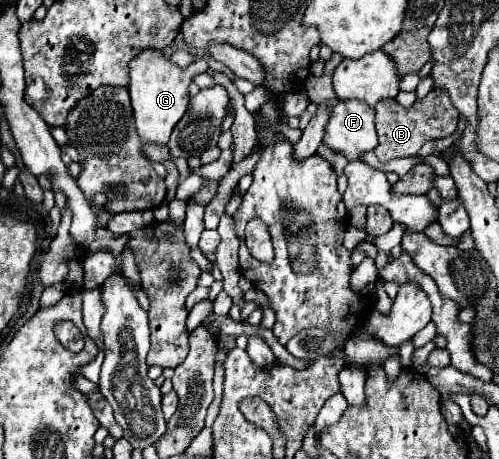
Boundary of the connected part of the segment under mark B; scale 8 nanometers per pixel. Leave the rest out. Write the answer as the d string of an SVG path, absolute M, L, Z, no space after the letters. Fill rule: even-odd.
M434 88L426 98L416 100L410 108L402 108L394 98L386 98L376 104L376 132L378 132L378 146L374 154L380 162L388 162L392 158L414 156L422 148L426 140L446 138L456 132L458 124L458 110L450 102L450 94L444 88Z

